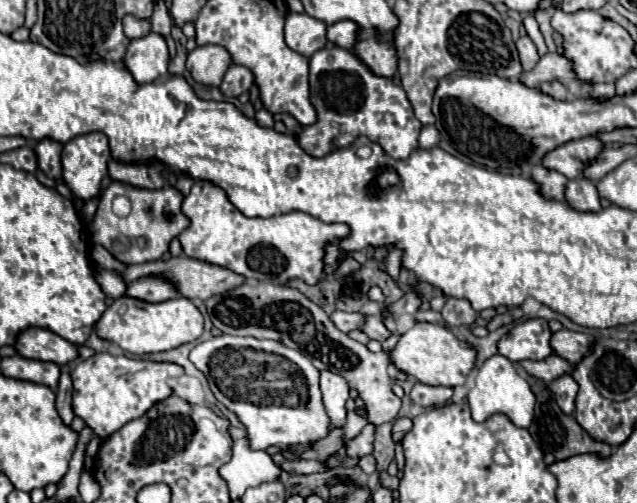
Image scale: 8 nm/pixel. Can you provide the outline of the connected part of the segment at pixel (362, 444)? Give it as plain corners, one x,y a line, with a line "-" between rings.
368,424
360,435
352,439
346,447
346,452
351,457
363,457
373,452
375,426

